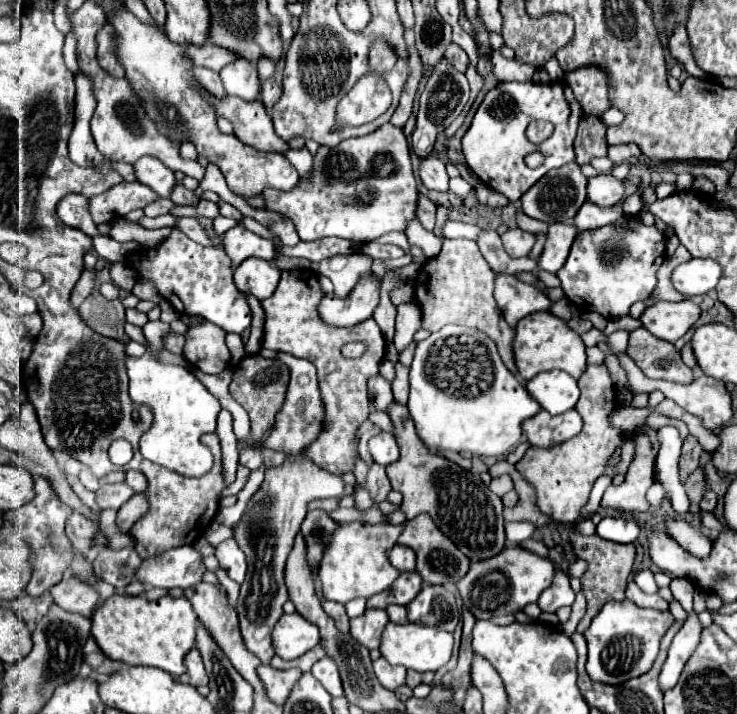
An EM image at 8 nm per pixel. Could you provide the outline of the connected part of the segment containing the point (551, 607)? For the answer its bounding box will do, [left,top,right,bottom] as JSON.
[538,570,574,612]

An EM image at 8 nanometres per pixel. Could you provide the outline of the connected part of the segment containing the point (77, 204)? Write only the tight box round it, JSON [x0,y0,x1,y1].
[56,194,98,236]

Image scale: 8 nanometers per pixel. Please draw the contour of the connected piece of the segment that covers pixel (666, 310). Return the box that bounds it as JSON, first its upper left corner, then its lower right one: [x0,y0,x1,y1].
[642,300,702,342]

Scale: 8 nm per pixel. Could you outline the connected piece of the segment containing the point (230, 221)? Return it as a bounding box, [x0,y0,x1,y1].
[214,216,238,234]

